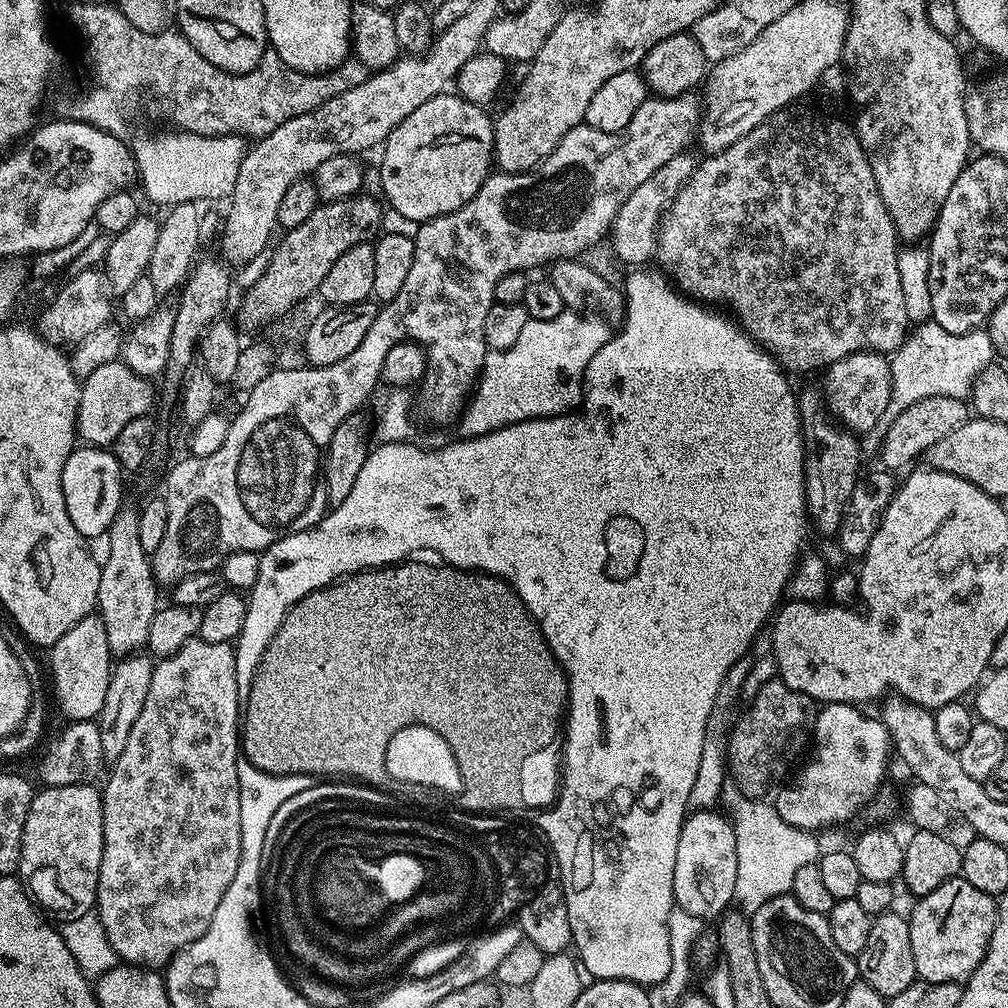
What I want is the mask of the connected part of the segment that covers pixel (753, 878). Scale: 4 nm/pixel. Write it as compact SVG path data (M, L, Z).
M730 778L722 786L719 803L728 813L735 832L738 853L738 875L733 896L735 907L747 916L756 913L775 897L789 893L795 871L801 866L815 863L820 856L818 842L811 831L790 826L782 820L776 807L769 801L743 795Z

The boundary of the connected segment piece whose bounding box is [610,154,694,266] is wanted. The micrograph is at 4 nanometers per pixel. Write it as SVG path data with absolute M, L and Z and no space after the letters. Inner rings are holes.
M681 154L670 158L663 166L658 166L642 186L638 186L622 202L612 220L610 229L610 243L615 256L627 266L644 266L647 260L653 257L656 247L656 233L661 219L673 198L680 192L680 187L692 177L694 160L688 154ZM634 264L634 265L633 265Z

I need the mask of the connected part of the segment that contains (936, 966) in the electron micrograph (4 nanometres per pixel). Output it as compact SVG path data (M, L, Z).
M963 878L947 880L915 901L916 909L908 916L910 946L914 946L916 975L923 983L957 983L967 977L984 957L992 937L994 900L982 890L974 890Z

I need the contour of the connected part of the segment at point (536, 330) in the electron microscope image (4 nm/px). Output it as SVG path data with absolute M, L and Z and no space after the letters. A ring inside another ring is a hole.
M566 310L558 318L550 318L550 322L528 320L522 334L518 335L518 340L509 349L489 351L484 356L482 375L462 413L463 435L481 436L484 432L505 428L507 424L514 424L518 420L537 420L539 416L559 416L569 410L579 409L584 398L584 372L588 369L590 358L609 338L609 325L576 310Z

